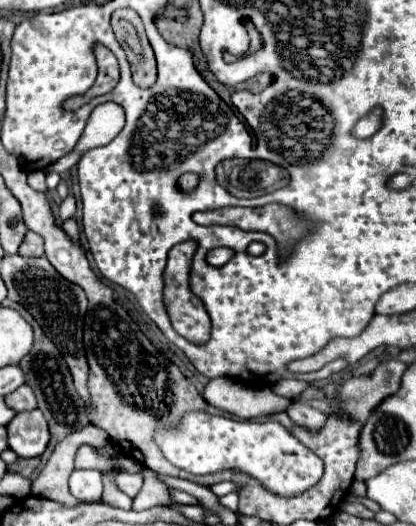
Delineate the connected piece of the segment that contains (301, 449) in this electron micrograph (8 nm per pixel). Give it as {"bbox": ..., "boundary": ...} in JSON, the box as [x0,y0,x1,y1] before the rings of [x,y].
{"bbox":[156,411,324,497],"boundary":[[[194,411],[184,415],[178,429],[156,431],[156,443],[166,459],[184,471],[196,475],[208,475],[228,469],[240,471],[260,481],[266,491],[280,497],[302,495],[324,475],[322,459],[316,457],[276,421],[234,421]]]}

